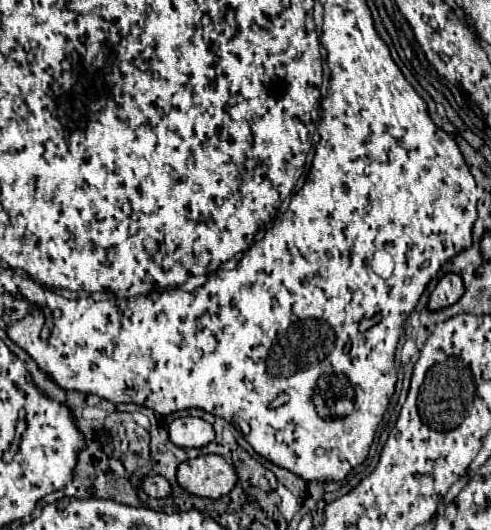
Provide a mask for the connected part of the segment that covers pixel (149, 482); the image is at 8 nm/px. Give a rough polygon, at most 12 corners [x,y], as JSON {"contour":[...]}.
{"contour":[[147,474],[141,490],[151,498],[169,496],[171,486],[163,476]]}

